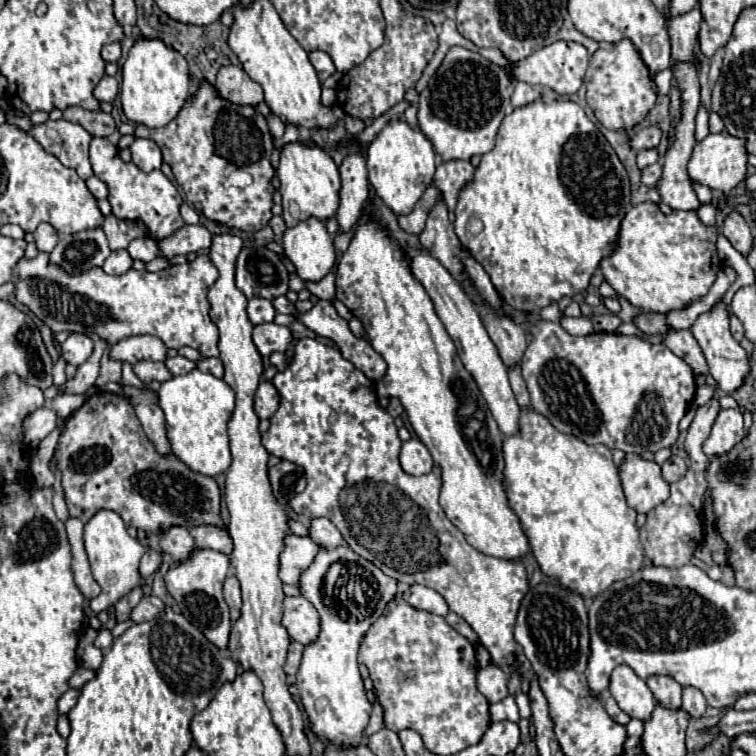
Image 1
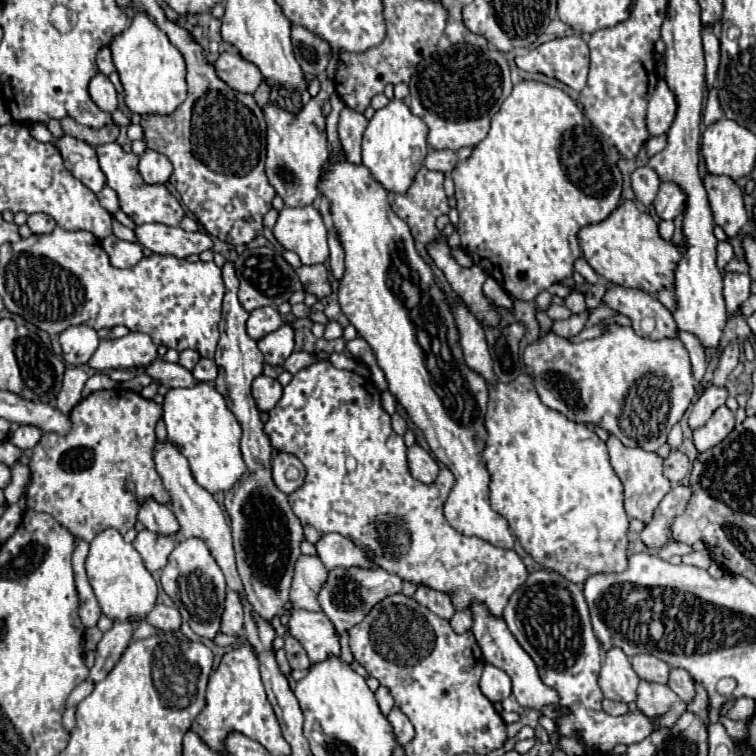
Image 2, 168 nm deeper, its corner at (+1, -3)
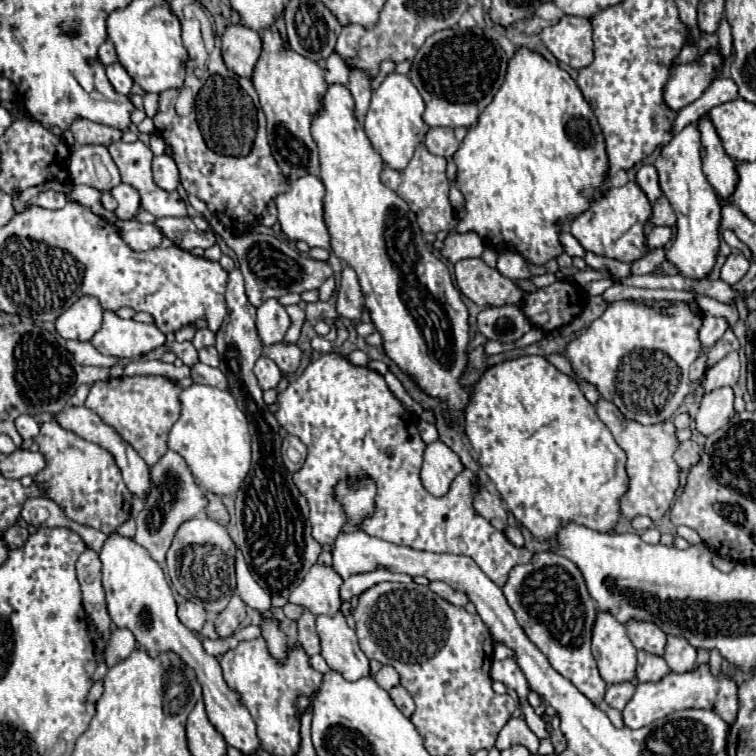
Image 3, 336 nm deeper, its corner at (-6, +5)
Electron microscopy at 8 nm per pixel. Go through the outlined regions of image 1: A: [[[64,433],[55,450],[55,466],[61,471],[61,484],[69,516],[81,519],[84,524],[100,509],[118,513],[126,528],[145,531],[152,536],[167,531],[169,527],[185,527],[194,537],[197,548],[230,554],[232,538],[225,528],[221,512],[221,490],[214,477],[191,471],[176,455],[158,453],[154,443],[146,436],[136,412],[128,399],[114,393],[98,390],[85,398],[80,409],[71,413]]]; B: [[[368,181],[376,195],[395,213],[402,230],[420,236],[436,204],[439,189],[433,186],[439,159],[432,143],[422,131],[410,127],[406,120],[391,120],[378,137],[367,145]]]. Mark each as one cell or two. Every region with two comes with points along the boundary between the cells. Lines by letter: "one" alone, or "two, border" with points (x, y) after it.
A: two, border (224, 528), (201, 523), (188, 529)
B: two, border (432, 186), (429, 186), (423, 192), (408, 214), (398, 216)

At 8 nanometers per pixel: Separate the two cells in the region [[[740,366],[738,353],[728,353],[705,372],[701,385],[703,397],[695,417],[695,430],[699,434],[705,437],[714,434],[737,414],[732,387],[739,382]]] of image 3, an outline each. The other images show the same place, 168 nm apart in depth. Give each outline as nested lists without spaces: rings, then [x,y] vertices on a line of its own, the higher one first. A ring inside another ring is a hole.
[[[728,353],[727,357],[709,367],[702,380],[703,395],[724,387],[734,387],[739,382],[740,364],[738,353]]]
[[[724,387],[703,395],[695,417],[695,430],[699,434],[707,437],[728,425],[737,414],[734,410],[734,393],[732,387]]]

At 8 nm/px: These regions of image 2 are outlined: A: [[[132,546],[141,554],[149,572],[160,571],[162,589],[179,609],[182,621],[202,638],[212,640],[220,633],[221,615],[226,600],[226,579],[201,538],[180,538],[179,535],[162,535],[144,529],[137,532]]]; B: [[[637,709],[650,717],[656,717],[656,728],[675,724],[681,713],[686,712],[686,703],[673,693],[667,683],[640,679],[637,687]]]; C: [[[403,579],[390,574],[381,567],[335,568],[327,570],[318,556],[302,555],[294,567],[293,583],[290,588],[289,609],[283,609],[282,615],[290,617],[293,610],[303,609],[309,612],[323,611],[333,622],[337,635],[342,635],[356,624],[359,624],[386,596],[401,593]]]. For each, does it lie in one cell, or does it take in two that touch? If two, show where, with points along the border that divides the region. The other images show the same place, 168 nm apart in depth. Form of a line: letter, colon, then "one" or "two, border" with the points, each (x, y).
A: two, border (179, 537), (169, 554), (161, 571)
B: one
C: two, border (328, 570), (325, 583), (317, 594), (321, 610)

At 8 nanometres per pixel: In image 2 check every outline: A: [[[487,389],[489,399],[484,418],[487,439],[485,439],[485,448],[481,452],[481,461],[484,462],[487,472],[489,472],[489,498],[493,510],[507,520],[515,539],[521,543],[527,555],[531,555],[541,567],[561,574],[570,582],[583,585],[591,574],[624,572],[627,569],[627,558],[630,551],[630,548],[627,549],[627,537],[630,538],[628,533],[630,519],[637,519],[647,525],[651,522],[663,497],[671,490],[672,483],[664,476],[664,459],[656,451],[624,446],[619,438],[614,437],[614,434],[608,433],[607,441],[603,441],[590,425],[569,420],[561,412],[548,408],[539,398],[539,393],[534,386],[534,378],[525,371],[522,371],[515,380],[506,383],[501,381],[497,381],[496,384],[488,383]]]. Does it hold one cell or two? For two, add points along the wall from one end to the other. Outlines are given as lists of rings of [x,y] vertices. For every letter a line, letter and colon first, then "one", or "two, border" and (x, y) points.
A: two, border (606, 441), (605, 445), (610, 463), (616, 476), (622, 483), (623, 508), (629, 519)

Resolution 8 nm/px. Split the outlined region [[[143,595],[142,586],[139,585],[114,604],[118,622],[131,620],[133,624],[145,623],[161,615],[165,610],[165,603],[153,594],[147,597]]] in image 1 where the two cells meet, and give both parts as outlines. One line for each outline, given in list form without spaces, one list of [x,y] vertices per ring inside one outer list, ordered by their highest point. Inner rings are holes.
[[[139,585],[134,587],[133,590],[129,592],[127,595],[123,595],[121,599],[115,603],[115,617],[118,622],[122,622],[124,620],[129,620],[130,610],[133,610],[133,607],[138,604],[140,600],[142,600],[142,596],[144,595],[142,586]]]
[[[151,594],[147,597],[142,596],[142,600],[130,610],[129,620],[133,624],[150,622],[150,620],[158,618],[165,610],[165,603],[159,597]]]

